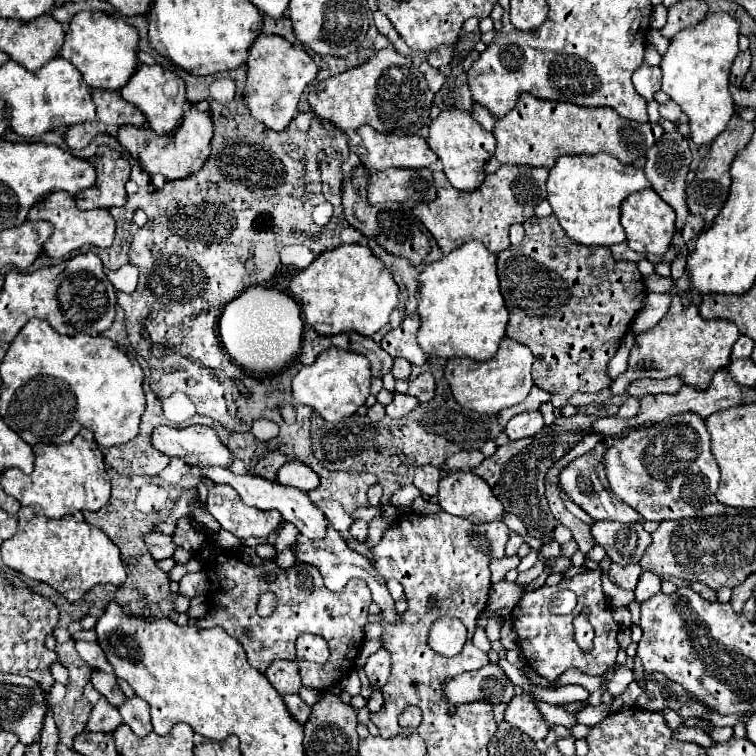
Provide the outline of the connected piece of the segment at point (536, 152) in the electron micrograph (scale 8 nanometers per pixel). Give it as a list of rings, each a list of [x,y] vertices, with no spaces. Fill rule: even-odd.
[[[523,94],[519,98],[517,106],[509,114],[497,118],[493,134],[497,140],[497,148],[489,156],[489,162],[485,162],[487,174],[493,174],[501,164],[525,164],[525,166],[551,168],[555,158],[563,156],[563,154],[599,154],[599,152],[605,152],[605,154],[619,158],[625,164],[631,164],[633,160],[645,156],[647,150],[665,134],[665,130],[659,124],[651,124],[651,122],[641,124],[641,122],[625,120],[611,108],[585,108],[585,106],[577,106],[577,104],[569,104],[569,102],[553,102],[553,100],[533,98],[531,94]]]

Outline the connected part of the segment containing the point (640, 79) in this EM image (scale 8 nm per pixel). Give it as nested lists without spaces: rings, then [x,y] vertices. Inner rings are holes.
[[[643,64],[641,68],[635,70],[633,74],[633,84],[635,90],[645,98],[645,100],[653,100],[655,92],[661,90],[661,70],[657,66],[647,66]]]

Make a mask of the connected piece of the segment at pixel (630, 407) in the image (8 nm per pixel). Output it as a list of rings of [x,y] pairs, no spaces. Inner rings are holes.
[[[627,398],[617,412],[617,418],[631,418],[639,412],[639,398]]]

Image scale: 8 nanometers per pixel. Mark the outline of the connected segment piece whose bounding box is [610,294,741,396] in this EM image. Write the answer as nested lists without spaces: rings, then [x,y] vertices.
[[[673,294],[669,312],[663,316],[663,320],[637,336],[637,342],[629,354],[627,372],[610,386],[613,388],[613,396],[621,395],[625,386],[637,378],[667,378],[675,374],[679,374],[689,386],[707,388],[713,374],[729,364],[731,348],[741,334],[737,326],[721,318],[703,320],[697,306],[681,306],[683,296],[685,294]]]

